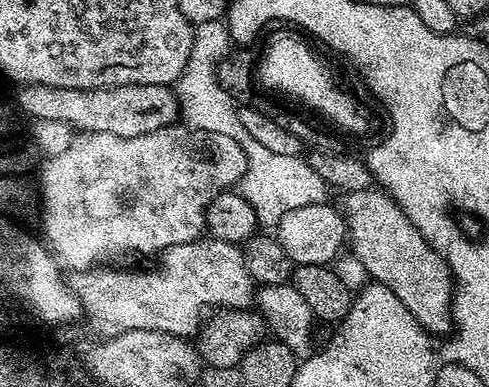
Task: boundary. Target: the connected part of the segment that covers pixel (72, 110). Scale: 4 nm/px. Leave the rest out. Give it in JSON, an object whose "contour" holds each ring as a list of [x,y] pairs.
{"contour":[[[26,84],[18,87],[16,91],[17,104],[29,115],[29,118],[33,120],[52,118],[55,122],[67,122],[78,133],[102,132],[103,134],[115,134],[115,138],[137,138],[139,134],[151,134],[168,129],[169,123],[173,119],[176,121],[179,116],[174,93],[163,84],[128,84],[95,90],[63,90],[53,86]]]}

